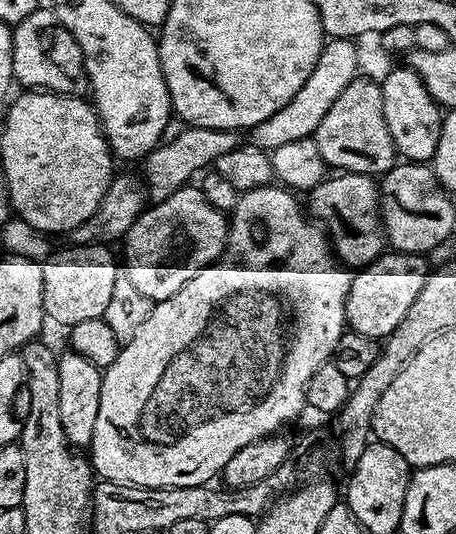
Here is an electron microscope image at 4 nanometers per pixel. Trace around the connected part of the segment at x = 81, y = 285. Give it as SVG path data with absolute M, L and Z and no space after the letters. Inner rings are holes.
M79 244L76 252L82 256L74 256L71 260L50 260L42 264L44 274L44 310L51 321L69 326L76 322L84 322L87 318L103 318L108 310L108 302L112 298L112 289L116 287L116 278L120 268L114 265L111 249L104 244Z

